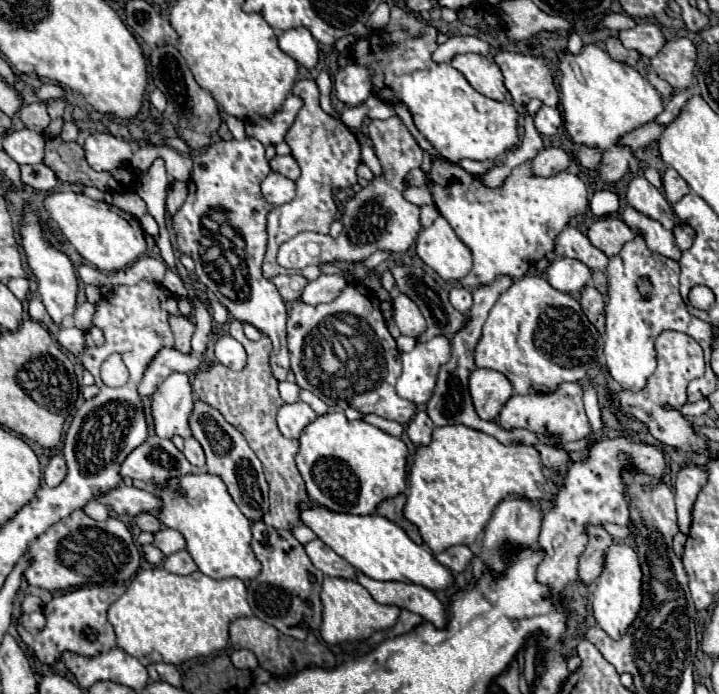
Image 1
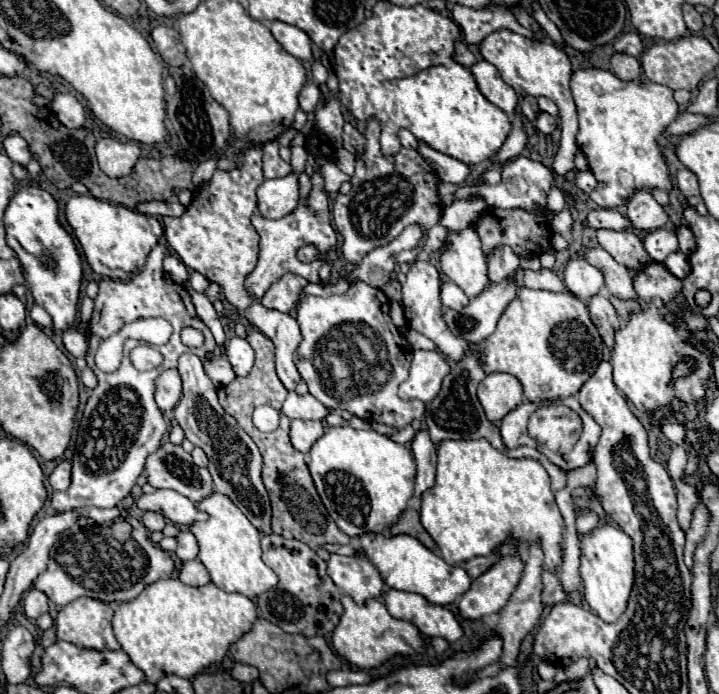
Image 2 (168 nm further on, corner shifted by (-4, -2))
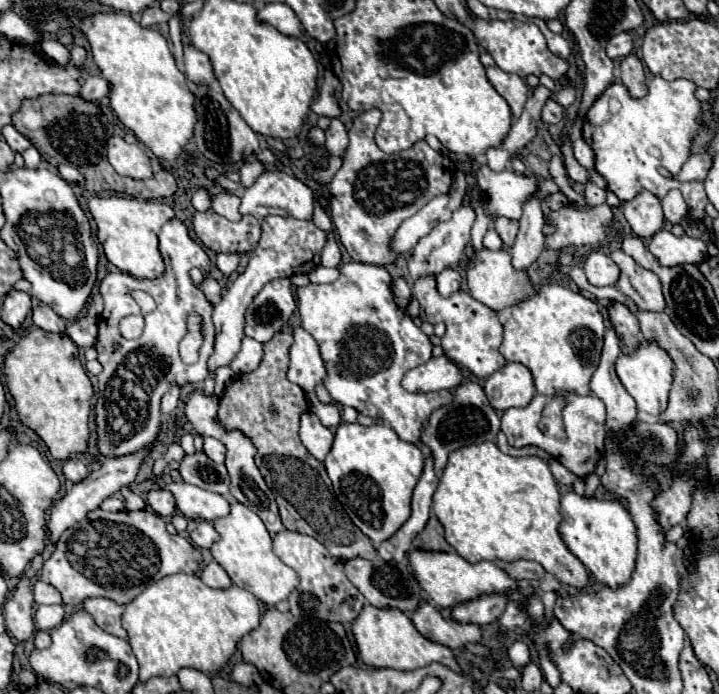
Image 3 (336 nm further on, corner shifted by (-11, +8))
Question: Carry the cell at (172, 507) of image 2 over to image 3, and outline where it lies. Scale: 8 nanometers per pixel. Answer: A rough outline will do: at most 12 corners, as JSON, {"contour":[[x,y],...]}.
{"contour":[[185,482],[161,484],[195,522],[229,514],[223,496]]}

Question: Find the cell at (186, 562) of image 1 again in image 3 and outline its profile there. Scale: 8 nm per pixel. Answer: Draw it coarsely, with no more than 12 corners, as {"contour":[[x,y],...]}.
{"contour":[[215,560],[201,570],[211,588],[227,588],[231,578]]}

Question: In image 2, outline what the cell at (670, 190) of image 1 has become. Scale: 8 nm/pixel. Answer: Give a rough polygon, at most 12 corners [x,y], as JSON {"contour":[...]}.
{"contour":[[688,168],[678,170],[676,186],[680,202],[698,196],[696,174]]}

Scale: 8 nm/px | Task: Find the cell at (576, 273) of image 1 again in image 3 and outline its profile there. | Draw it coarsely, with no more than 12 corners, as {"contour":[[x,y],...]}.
{"contour":[[591,252],[583,270],[593,286],[615,286],[617,264],[603,252]]}

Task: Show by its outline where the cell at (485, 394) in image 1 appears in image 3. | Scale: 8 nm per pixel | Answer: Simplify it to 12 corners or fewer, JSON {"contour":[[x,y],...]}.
{"contour":[[511,362],[483,388],[499,412],[535,396],[529,370]]}

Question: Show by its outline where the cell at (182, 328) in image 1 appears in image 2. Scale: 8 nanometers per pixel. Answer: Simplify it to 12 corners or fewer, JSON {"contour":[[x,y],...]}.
{"contour":[[180,356],[174,418],[212,462],[214,490],[262,534],[270,500],[254,440],[218,404],[198,356]]}

